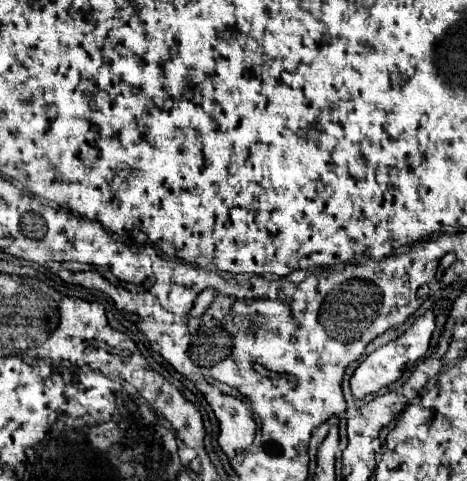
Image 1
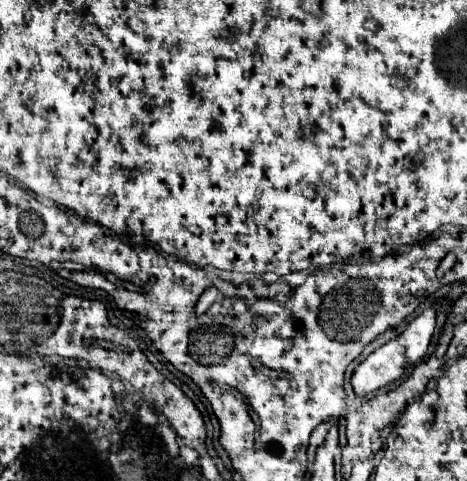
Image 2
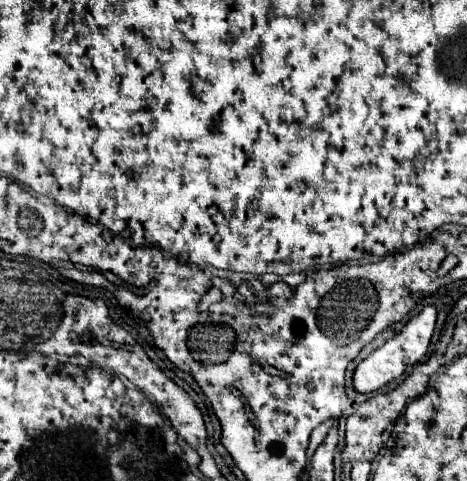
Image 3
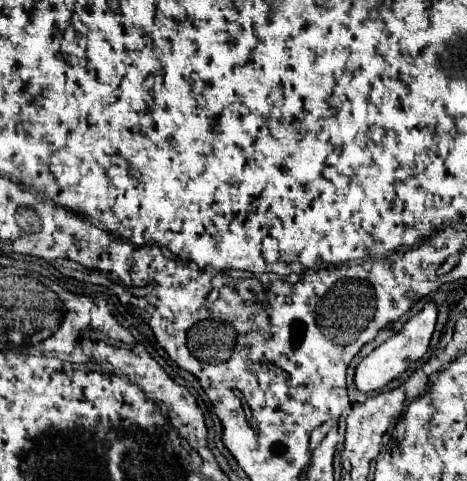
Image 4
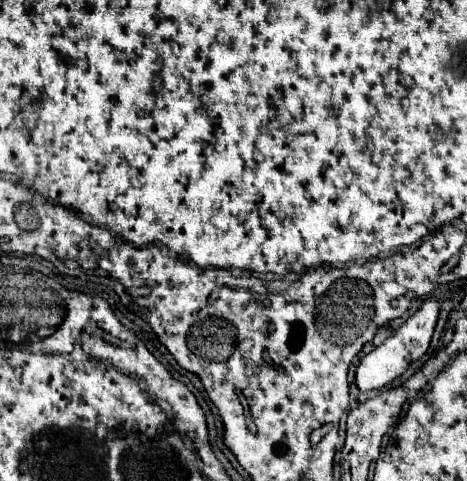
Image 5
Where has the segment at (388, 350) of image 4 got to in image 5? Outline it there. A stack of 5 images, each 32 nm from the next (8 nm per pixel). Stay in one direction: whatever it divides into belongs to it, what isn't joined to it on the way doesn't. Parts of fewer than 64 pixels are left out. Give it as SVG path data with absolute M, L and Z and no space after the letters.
M426 300L422 304L422 308L414 316L410 316L390 338L386 338L376 350L366 354L356 368L356 386L362 392L380 390L386 384L390 384L392 380L396 380L398 376L402 376L408 370L410 362L416 362L418 358L422 358L426 354L428 346L430 346L434 326L436 326L436 320L438 320L438 310L440 310L438 300Z

